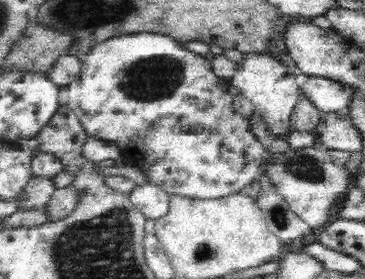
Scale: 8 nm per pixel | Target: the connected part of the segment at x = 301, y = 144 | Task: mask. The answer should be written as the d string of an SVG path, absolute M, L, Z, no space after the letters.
M245 52L243 54L243 60L237 64L235 76L231 82L231 86L237 88L241 96L249 98L249 102L255 108L255 114L259 114L263 118L263 122L267 124L269 134L277 136L277 140L287 144L291 150L317 146L317 140L313 134L293 130L293 112L295 112L297 102L301 98L299 82L301 82L299 76L289 72L277 58L273 58L269 54L257 54L257 52Z

